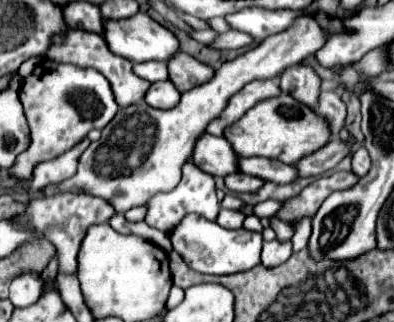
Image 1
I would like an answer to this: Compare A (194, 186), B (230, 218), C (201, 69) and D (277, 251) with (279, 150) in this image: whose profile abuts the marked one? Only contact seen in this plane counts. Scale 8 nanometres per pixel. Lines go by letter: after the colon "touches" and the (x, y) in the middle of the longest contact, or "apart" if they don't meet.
A: apart
B: apart
C: apart
D: apart

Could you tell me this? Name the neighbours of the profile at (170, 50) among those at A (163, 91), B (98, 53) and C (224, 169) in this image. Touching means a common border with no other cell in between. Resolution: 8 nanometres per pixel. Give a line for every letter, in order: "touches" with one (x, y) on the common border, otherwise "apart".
A: apart
B: touches (116, 53)
C: apart

